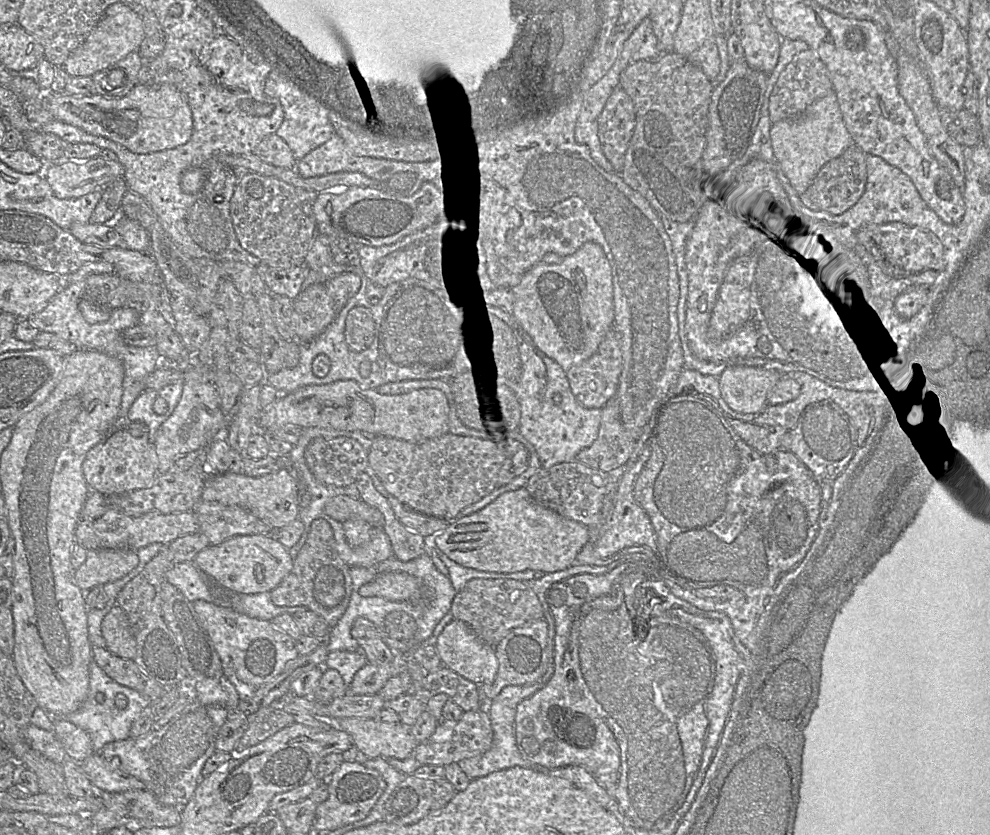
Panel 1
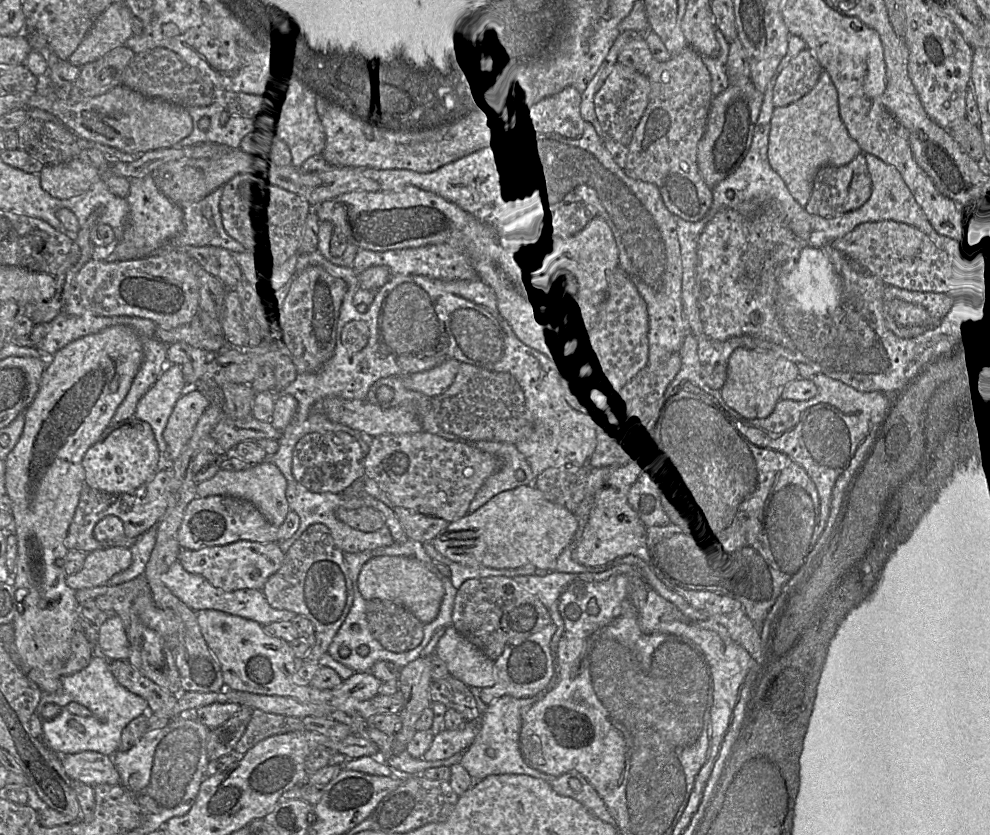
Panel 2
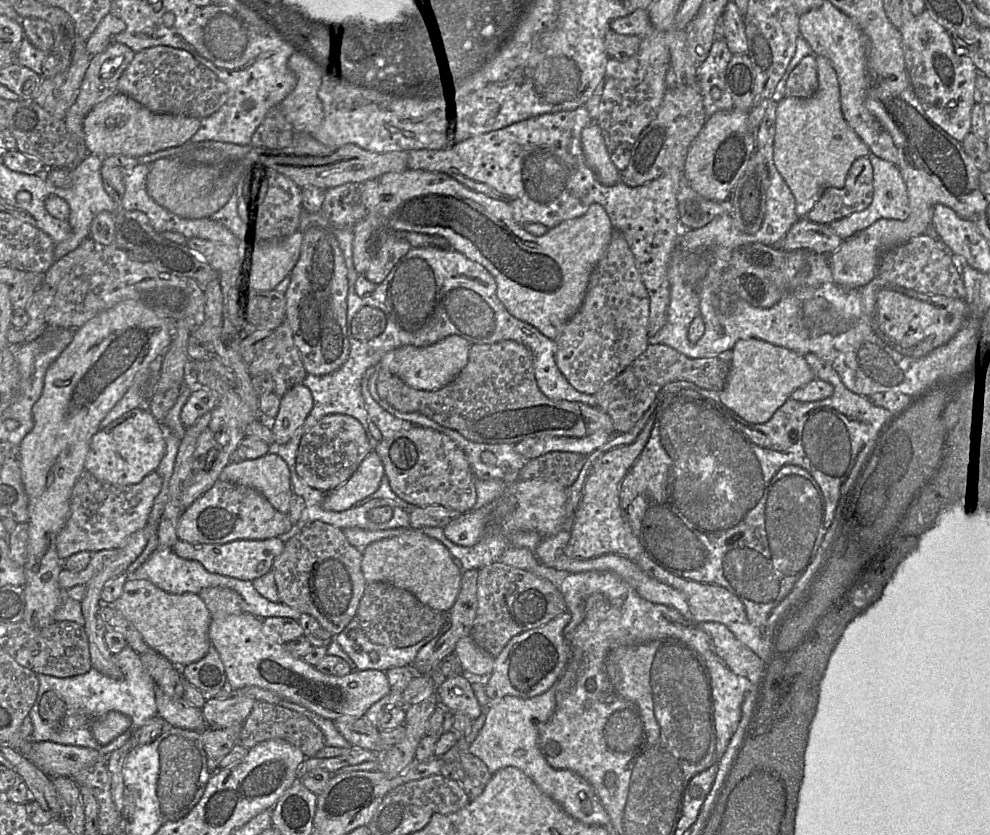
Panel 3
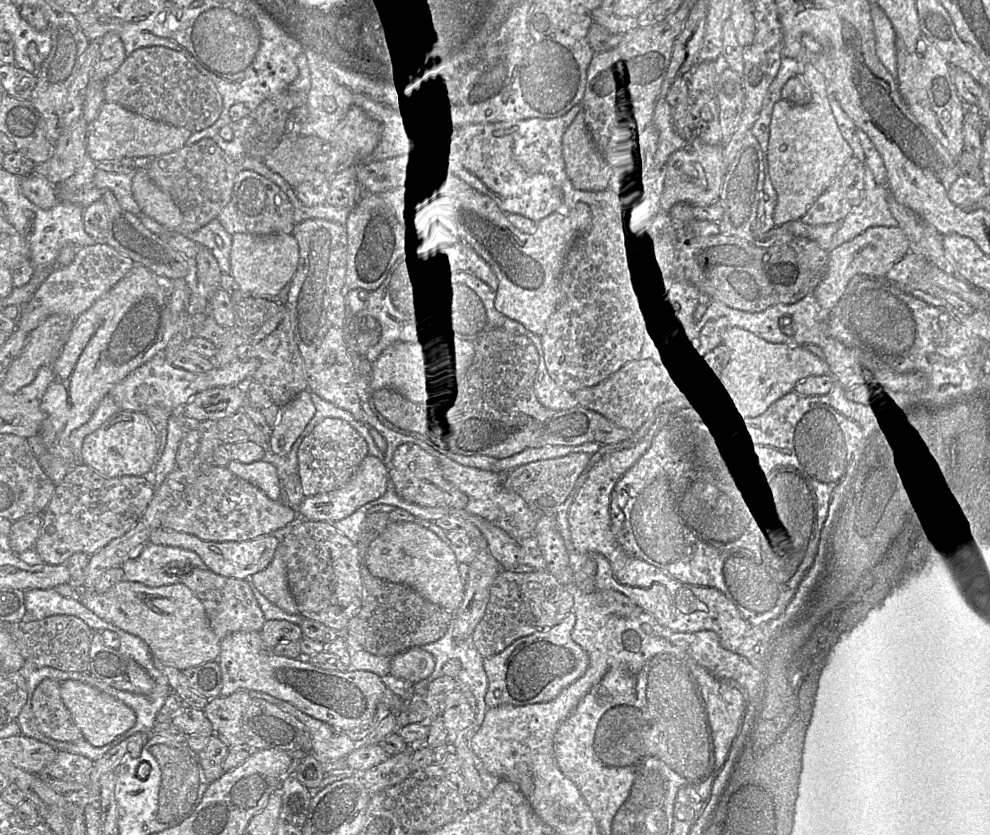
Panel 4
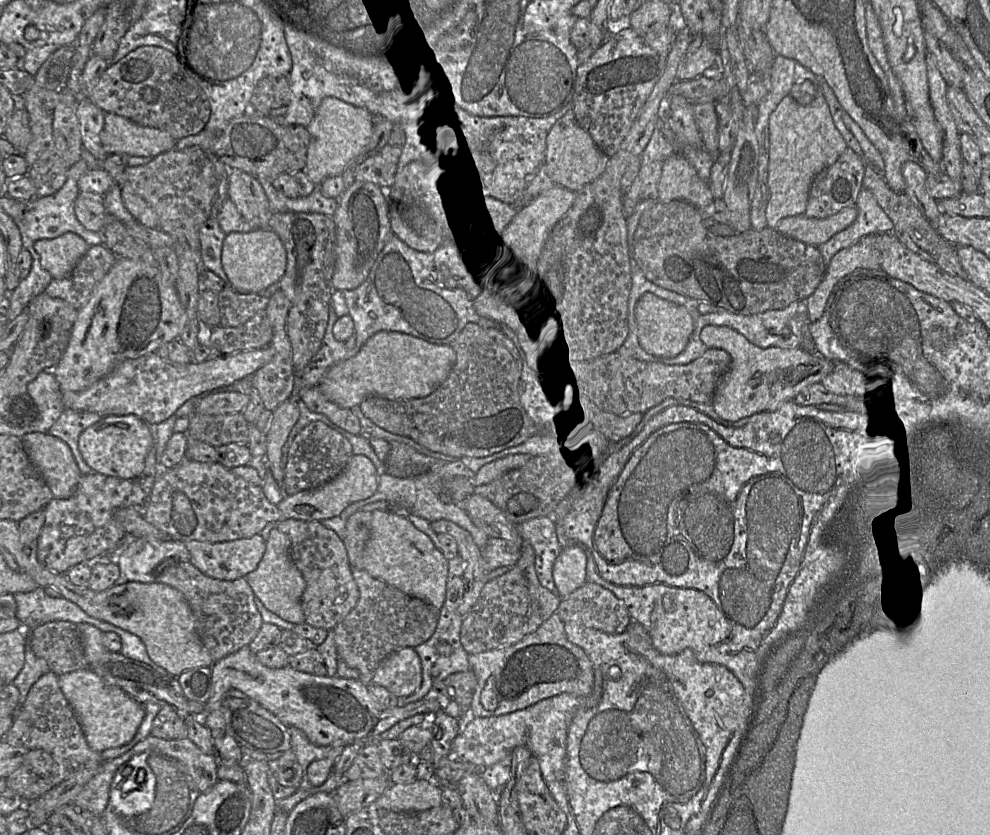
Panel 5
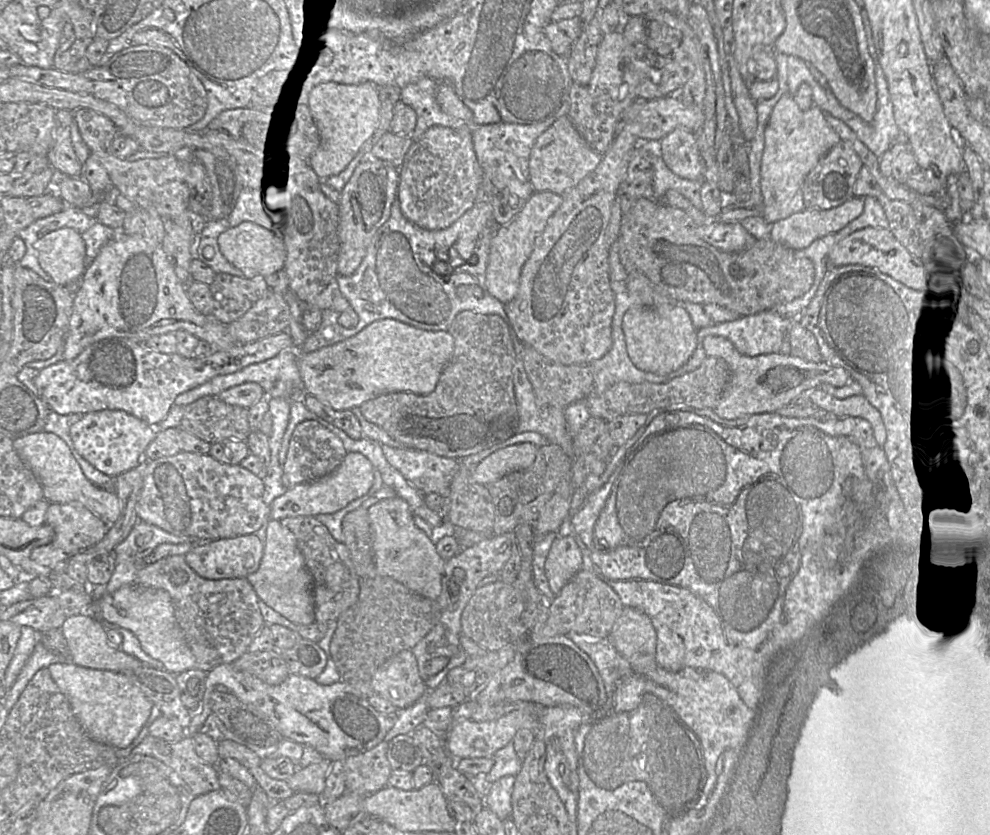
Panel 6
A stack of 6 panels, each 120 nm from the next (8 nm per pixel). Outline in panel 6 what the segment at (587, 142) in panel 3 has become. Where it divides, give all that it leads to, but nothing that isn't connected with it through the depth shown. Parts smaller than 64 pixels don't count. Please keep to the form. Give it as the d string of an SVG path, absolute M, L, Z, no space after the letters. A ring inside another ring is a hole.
M568 115L559 117L535 141L529 157L529 181L535 192L564 194L593 171L602 159L577 132Z

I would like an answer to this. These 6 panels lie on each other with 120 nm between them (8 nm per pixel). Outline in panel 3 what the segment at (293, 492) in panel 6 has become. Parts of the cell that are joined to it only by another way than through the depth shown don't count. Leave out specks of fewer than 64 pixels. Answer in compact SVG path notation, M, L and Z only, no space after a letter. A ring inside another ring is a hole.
M372 451L344 484L325 493L322 507L334 512L350 509L377 491L383 479L386 479L383 464Z

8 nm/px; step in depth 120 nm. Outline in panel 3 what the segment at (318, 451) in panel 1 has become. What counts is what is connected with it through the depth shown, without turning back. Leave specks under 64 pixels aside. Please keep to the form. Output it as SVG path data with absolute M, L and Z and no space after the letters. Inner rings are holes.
M341 414L328 415L301 438L296 472L309 487L330 492L344 484L372 451L368 434L357 419Z

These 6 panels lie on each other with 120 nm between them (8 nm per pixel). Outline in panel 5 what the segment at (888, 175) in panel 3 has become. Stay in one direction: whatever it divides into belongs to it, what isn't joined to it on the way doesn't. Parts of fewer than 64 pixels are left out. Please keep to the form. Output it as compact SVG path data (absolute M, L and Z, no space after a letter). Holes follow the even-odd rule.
M861 189L855 206L858 212L855 221L818 246L827 267L836 253L853 245L862 237L869 234L893 232L893 222L869 190Z

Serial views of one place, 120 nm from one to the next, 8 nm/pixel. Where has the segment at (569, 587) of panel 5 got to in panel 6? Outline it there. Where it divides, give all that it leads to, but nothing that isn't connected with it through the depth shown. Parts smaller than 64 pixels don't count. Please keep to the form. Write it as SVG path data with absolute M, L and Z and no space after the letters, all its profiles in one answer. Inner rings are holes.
M572 536L558 537L548 553L545 571L555 595L583 568L582 551Z

